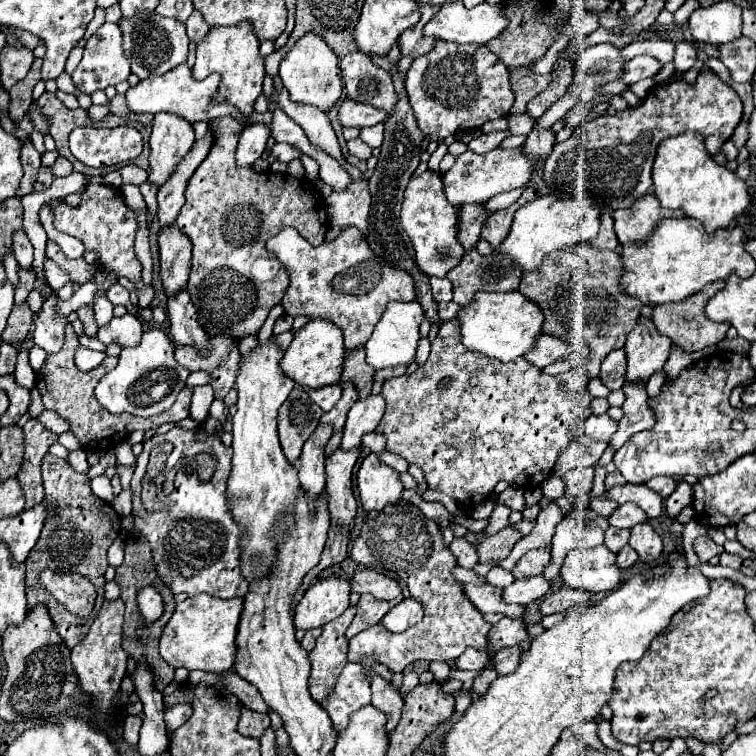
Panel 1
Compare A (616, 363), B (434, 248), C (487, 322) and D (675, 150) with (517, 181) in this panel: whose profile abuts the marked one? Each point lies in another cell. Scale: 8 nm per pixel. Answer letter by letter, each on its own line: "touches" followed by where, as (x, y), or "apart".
A: apart
B: touches (446, 194)
C: apart
D: apart

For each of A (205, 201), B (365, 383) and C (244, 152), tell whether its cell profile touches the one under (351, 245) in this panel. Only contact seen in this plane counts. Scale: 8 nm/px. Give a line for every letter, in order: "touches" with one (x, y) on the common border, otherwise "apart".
A: touches (280, 260)
B: touches (354, 348)
C: apart

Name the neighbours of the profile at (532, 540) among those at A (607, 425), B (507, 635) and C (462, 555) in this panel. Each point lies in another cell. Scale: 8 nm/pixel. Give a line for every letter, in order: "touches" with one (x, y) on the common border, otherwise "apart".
A: apart
B: apart
C: apart

